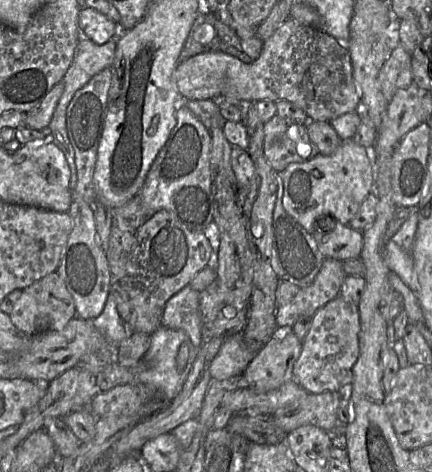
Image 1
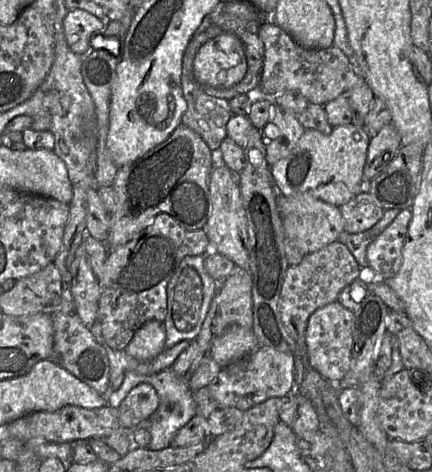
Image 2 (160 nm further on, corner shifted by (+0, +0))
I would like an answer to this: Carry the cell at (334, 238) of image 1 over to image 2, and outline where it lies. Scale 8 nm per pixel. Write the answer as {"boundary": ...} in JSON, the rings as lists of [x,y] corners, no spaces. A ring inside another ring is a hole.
{"boundary":[[[281,194],[276,198],[276,204],[287,239],[304,255],[319,251],[338,241],[340,234],[345,231],[340,207],[326,203],[310,194],[291,196]]]}

